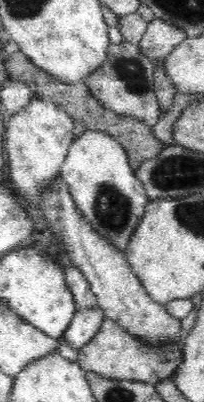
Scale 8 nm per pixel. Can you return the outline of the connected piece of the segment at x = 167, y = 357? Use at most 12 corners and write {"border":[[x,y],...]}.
{"border":[[105,318],[76,363],[111,380],[174,378],[180,344],[150,346]]}

